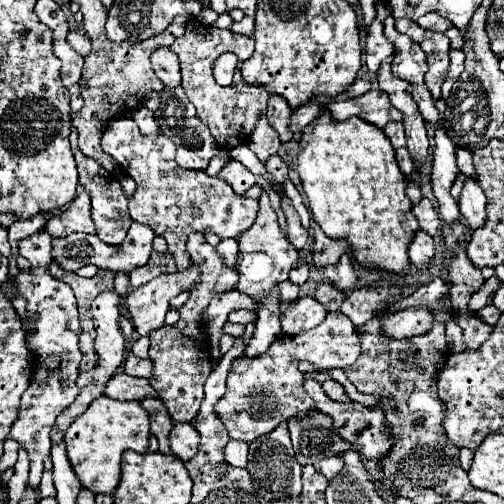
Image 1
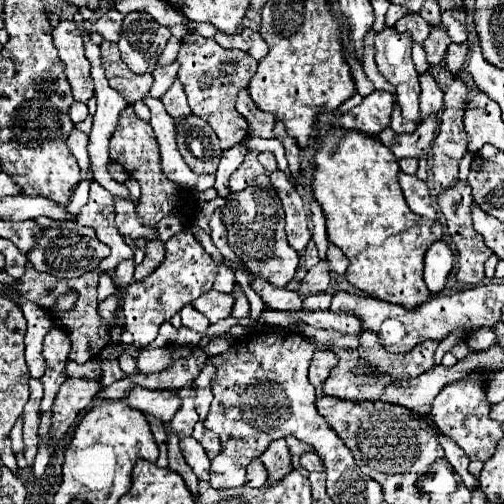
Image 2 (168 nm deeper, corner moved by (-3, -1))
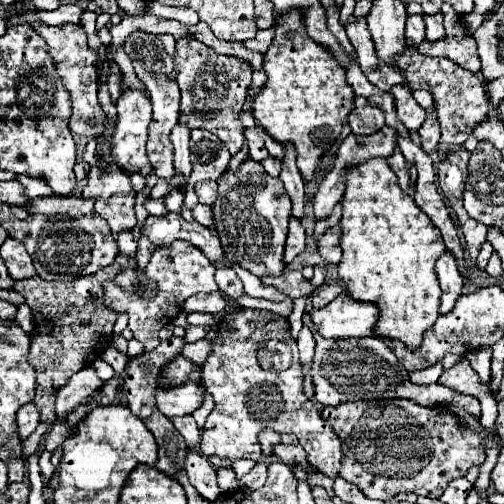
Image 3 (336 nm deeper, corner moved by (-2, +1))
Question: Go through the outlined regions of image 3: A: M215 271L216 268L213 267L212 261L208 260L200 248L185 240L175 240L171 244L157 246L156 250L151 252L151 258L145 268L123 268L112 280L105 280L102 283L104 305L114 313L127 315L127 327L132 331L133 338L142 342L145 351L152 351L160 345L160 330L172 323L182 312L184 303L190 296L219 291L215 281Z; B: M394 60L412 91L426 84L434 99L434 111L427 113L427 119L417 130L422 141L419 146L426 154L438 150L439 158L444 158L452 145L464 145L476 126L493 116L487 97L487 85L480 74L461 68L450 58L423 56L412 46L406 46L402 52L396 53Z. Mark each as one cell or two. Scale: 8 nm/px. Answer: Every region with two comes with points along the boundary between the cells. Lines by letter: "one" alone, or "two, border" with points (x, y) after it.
A: one
B: two, border (433, 111), (436, 115), (440, 133), (437, 149)

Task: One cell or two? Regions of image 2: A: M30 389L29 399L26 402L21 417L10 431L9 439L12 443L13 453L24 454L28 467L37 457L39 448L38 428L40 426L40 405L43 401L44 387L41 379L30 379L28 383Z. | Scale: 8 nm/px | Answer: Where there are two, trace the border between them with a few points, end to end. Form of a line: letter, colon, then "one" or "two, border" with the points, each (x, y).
A: two, border (21, 417), (21, 435), (22, 453)

